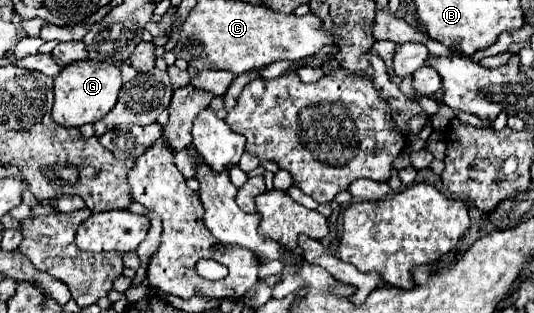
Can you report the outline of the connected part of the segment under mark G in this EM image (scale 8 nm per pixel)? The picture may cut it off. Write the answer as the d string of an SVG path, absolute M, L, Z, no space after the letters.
M80 60L72 62L62 68L62 72L54 78L54 106L52 106L52 118L60 126L82 126L82 124L94 124L96 120L104 118L116 104L118 92L122 88L120 80L120 68L106 62L94 62L94 60Z

